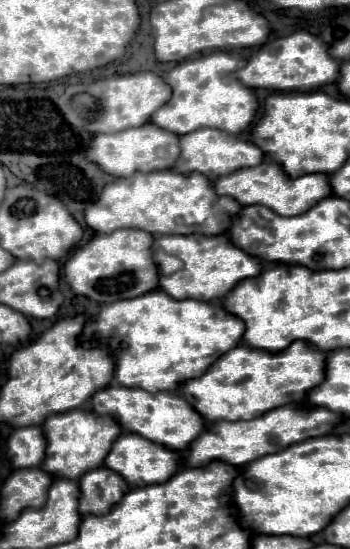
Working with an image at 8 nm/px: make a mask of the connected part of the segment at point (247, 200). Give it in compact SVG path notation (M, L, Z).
M265 160L253 168L241 168L233 174L221 176L213 182L213 188L217 190L217 194L229 194L231 198L237 198L241 206L261 204L269 206L277 214L303 214L305 210L309 210L309 206L315 206L321 198L327 198L331 194L329 178L325 174L305 174L291 180L283 170L279 170L279 164L271 160Z

